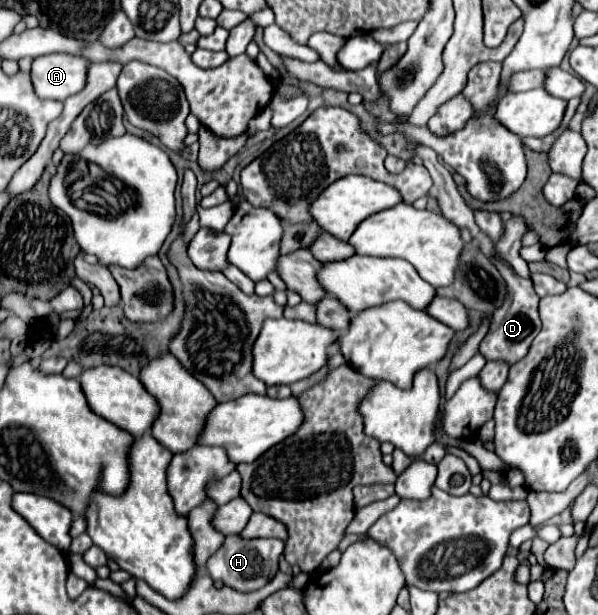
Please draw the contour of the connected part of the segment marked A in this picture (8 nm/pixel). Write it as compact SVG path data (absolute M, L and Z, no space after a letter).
M53 53L33 61L31 79L35 93L43 99L65 101L85 87L85 73L89 63L79 55Z

